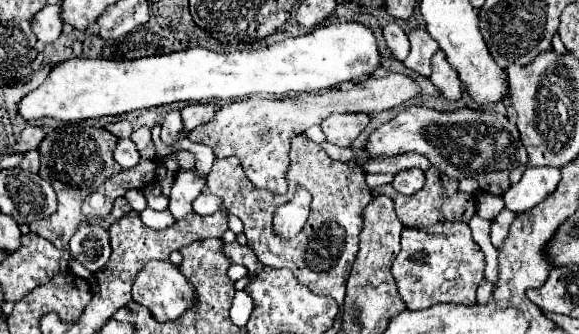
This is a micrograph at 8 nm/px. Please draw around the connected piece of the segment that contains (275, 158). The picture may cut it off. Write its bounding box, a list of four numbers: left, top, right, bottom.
[187,73,419,193]

